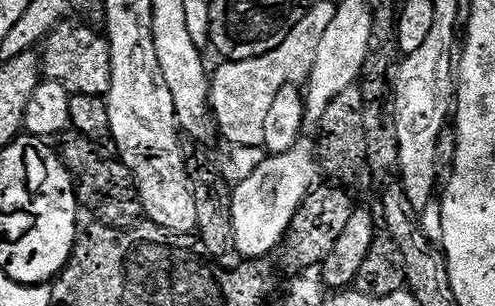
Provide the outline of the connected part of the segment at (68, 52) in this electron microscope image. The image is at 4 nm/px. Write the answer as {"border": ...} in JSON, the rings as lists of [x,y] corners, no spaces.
{"border":[[[79,19],[72,22],[71,29],[66,29],[66,24],[60,23],[47,34],[47,50],[41,53],[42,72],[46,80],[61,83],[72,95],[80,93],[106,98],[111,86],[111,55],[106,40],[99,36],[87,41],[88,26]]]}

